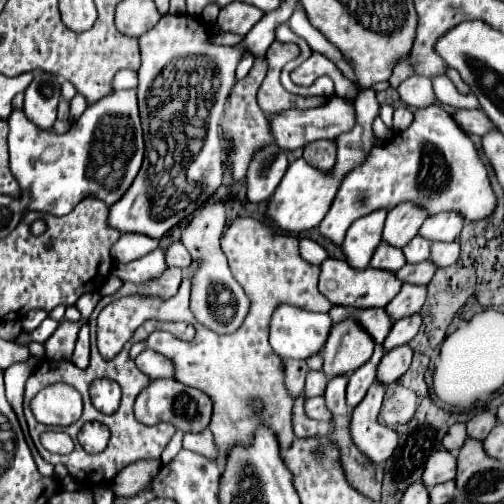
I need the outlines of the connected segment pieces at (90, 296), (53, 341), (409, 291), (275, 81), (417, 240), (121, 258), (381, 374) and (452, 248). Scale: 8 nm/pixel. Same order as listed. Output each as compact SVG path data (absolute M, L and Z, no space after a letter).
M97 292L84 293L84 297L80 297L74 305L76 305L76 309L80 309L82 319L88 320L99 300L100 294Z
M62 321L60 327L54 331L54 335L44 343L46 357L54 359L54 361L70 361L72 353L74 353L76 335L78 335L82 323L84 321L78 321L78 323Z
M402 285L400 293L388 303L386 313L394 321L412 317L420 311L420 307L426 301L426 287L416 287L416 285Z
M268 69L266 79L262 81L260 89L258 89L258 105L264 113L276 113L276 109L308 109L308 107L318 107L320 99L318 97L298 97L288 93L282 85L280 85L280 69Z
M414 237L412 243L408 243L404 249L404 257L406 257L406 263L420 263L420 261L426 261L428 259L428 253L430 253L430 241L424 241L422 237Z
M122 235L116 245L112 247L112 257L116 259L116 263L128 263L134 261L138 257L144 257L146 253L150 253L152 249L158 247L158 241L152 237L144 237L144 235Z
M400 345L388 351L376 367L376 381L382 385L394 383L408 371L410 363L412 363L412 349L408 349L408 345Z
M436 241L436 243L432 243L430 261L432 261L436 267L448 267L448 265L456 263L458 255L460 255L460 245L458 245L458 241L448 243L448 245L438 243L438 241Z

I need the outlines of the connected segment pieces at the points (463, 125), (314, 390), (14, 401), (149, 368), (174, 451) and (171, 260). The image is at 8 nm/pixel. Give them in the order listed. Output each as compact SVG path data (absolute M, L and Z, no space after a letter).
M458 109L458 111L452 113L452 117L454 117L454 121L460 125L460 129L462 129L464 133L468 133L468 135L478 135L478 137L482 137L484 133L488 133L488 129L494 129L492 121L490 121L490 119L484 115L484 111L480 111L480 109L472 109L472 111L468 111L468 109Z
M308 371L306 375L306 387L304 387L304 397L316 397L324 395L324 385L328 379L320 371Z
M28 357L28 361L20 361L16 365L10 365L6 369L6 397L8 397L8 403L12 405L14 413L18 417L24 417L22 413L22 397L24 397L24 385L26 385L26 379L32 375L32 371L36 369L36 365L40 363L40 359L36 357Z
M144 349L134 361L148 377L172 377L172 361L152 349Z
M176 431L176 435L172 437L172 441L166 445L162 455L161 461L164 465L167 465L176 455L178 455L178 451L182 449L182 431Z
M180 241L168 245L166 251L164 251L164 255L166 255L166 265L168 265L168 267L186 269L186 267L192 263L192 259L188 257L188 251L184 249L184 245L180 245Z

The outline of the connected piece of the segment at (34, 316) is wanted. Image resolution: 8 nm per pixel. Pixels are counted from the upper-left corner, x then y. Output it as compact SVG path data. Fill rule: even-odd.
M34 309L34 311L28 311L28 315L22 319L22 329L26 331L26 333L30 333L30 331L34 331L44 319L48 317L48 313L44 313L42 309Z

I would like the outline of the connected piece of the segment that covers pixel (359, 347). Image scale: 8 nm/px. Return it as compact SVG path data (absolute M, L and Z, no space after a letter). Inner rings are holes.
M342 321L330 329L324 345L322 373L326 377L352 375L374 353L374 341L356 325L356 321Z

